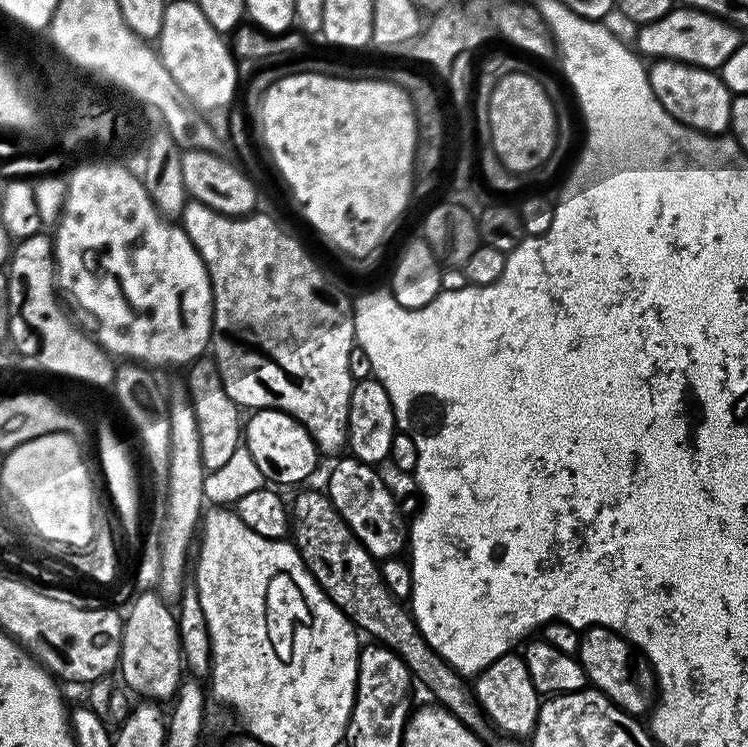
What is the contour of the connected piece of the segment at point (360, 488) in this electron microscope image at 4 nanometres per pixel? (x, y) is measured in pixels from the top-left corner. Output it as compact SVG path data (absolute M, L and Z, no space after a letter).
M355 458L340 460L332 468L328 476L328 488L326 495L334 510L342 510L342 504L346 504L346 519L352 522L355 538L362 538L366 542L365 550L377 561L383 562L389 558L396 558L406 548L406 528L400 525L400 512L396 509L396 500L384 489L380 476L371 464L361 464Z

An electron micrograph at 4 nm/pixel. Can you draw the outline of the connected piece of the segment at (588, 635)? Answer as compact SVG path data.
M589 627L579 637L578 659L587 679L592 680L597 691L603 692L613 703L629 715L642 716L653 707L656 698L656 678L649 665L634 657L633 649L624 637L608 628Z

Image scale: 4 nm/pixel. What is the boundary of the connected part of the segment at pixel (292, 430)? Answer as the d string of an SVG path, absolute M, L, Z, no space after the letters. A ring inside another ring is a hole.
M257 408L242 428L242 444L258 466L265 481L276 484L300 484L316 468L318 449L312 437L292 416L279 408Z

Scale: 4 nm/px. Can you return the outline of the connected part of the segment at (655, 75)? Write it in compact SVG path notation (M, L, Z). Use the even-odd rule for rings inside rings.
M660 58L655 61L653 68L647 69L648 81L658 98L658 102L668 113L681 124L695 128L696 131L705 134L724 134L729 131L732 122L732 97L723 80L715 71L699 66L693 66L687 62L681 62L675 58Z

